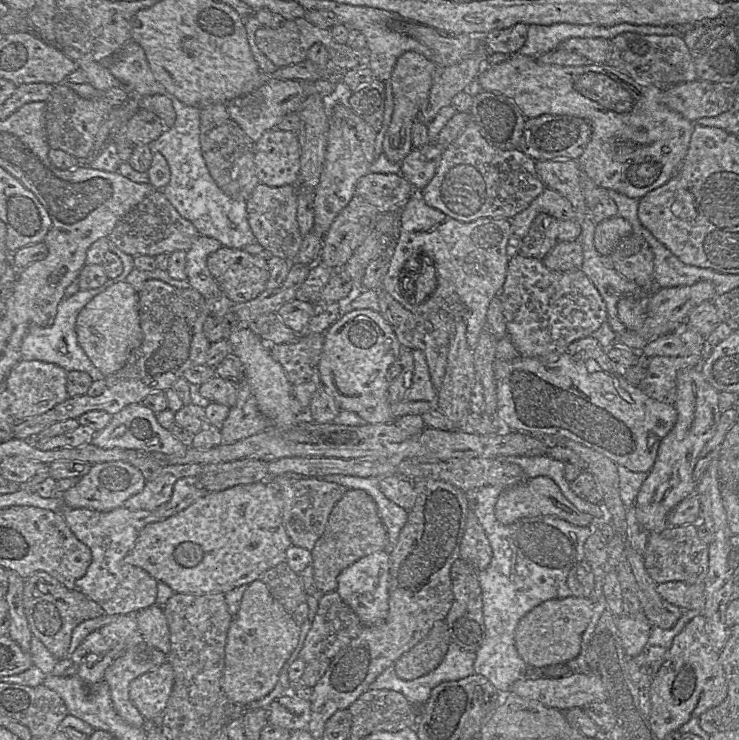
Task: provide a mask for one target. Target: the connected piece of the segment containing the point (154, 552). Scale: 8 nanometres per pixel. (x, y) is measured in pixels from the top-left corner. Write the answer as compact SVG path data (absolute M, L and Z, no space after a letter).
M260 481L252 484L239 484L231 488L207 493L204 497L196 500L186 509L163 520L148 524L139 534L133 549L124 558L124 562L140 567L148 572L158 582L167 584L175 593L206 594L212 592L226 593L243 584L250 584L260 578L268 569L286 561L286 551L293 544L283 523L282 518L283 499L280 491L270 482Z

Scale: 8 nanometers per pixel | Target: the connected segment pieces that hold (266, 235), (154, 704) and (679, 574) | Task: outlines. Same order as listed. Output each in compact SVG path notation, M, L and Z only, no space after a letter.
M259 183L246 201L248 222L257 242L274 257L294 260L303 236L297 222L298 189L293 185L272 187Z
M168 661L130 683L130 700L147 722L158 722L169 702L173 684L174 671Z
M697 524L668 526L662 532L650 533L643 556L645 568L657 584L671 581L700 584L708 573L709 547L698 537Z

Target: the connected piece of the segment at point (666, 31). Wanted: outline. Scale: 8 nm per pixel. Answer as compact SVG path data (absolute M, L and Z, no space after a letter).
M571 23L531 24L528 25L527 40L518 53L536 58L556 49L560 43L569 38L603 38L612 40L617 35L625 32L644 35L679 35L679 31L672 26L633 25L626 23L611 27Z

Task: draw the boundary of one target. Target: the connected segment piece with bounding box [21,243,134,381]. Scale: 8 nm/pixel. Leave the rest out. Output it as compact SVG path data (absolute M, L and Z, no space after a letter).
M110 243L111 252L116 254L123 263L123 272L116 278L109 278L102 286L91 290L79 290L69 298L63 298L58 305L57 315L54 323L50 327L40 327L33 324L25 334L21 345L21 360L24 361L43 361L56 364L67 372L81 371L89 374L93 381L104 380L105 376L92 364L79 343L77 342L76 320L85 307L95 296L105 291L111 285L118 282L125 282L128 274L134 269L134 257L124 253L115 245Z

